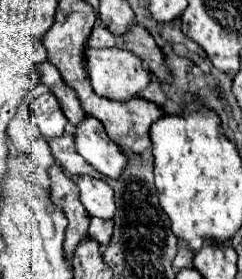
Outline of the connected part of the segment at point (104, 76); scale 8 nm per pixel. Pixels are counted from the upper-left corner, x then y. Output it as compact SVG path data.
M86 47L84 55L86 55L88 77L92 81L94 91L100 97L108 97L108 99L116 99L116 101L126 101L126 99L136 97L138 91L142 91L150 83L150 71L130 51L124 51L124 49L118 49L118 47L114 47L114 49Z

